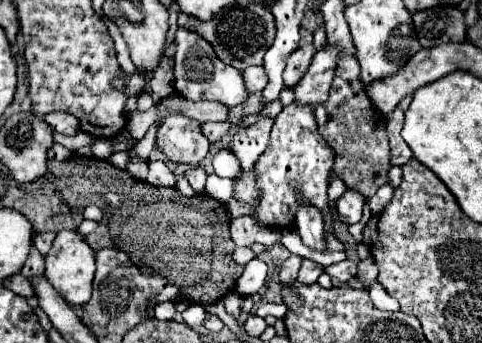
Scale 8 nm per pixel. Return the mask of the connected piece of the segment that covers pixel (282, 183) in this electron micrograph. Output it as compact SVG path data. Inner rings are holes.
M293 102L275 116L271 140L267 150L257 160L257 184L261 186L261 204L255 220L263 226L291 228L297 206L313 204L325 218L325 230L331 230L331 206L327 200L327 186L331 178L333 150L321 138L311 106Z

